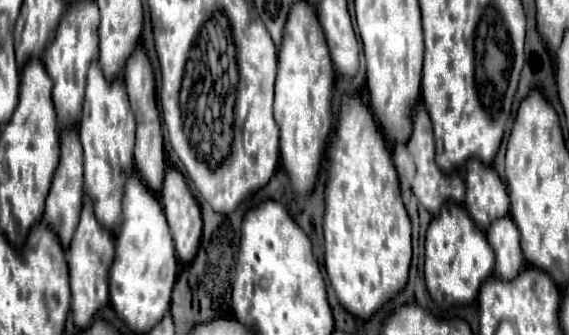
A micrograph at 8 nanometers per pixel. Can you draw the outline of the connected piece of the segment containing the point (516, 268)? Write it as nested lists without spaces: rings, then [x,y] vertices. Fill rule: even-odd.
[[[506,216],[494,222],[494,226],[486,230],[486,238],[490,242],[490,248],[496,254],[494,274],[502,278],[504,282],[514,280],[518,272],[522,270],[524,260],[522,260],[522,250],[520,250],[520,234],[512,218]]]

